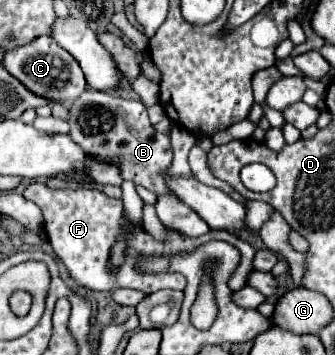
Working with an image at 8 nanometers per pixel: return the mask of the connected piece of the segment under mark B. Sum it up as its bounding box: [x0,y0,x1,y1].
[67,90,173,194]

